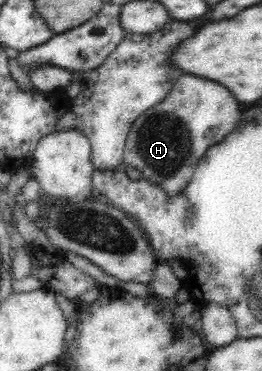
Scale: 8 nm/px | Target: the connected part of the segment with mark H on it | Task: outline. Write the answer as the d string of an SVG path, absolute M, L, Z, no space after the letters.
M183 73L160 103L133 121L126 138L122 167L135 167L142 179L161 187L168 195L178 195L192 179L208 147L234 131L240 115L240 103L224 86Z

